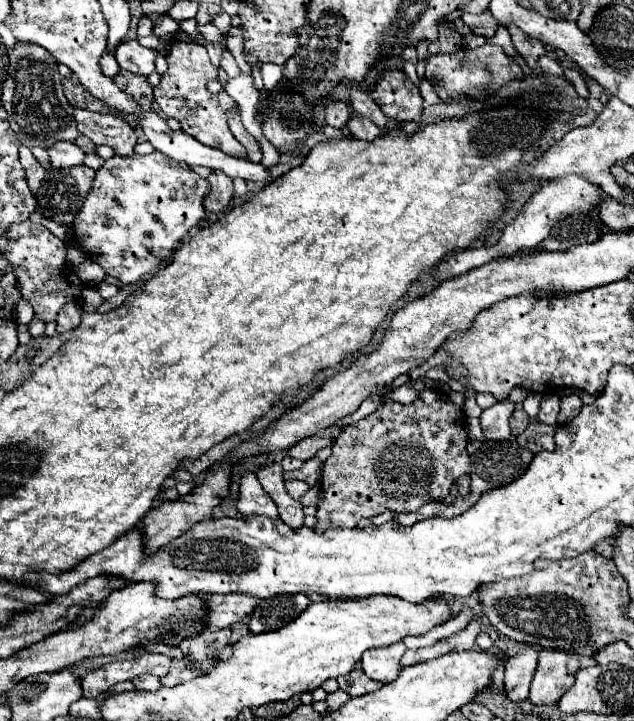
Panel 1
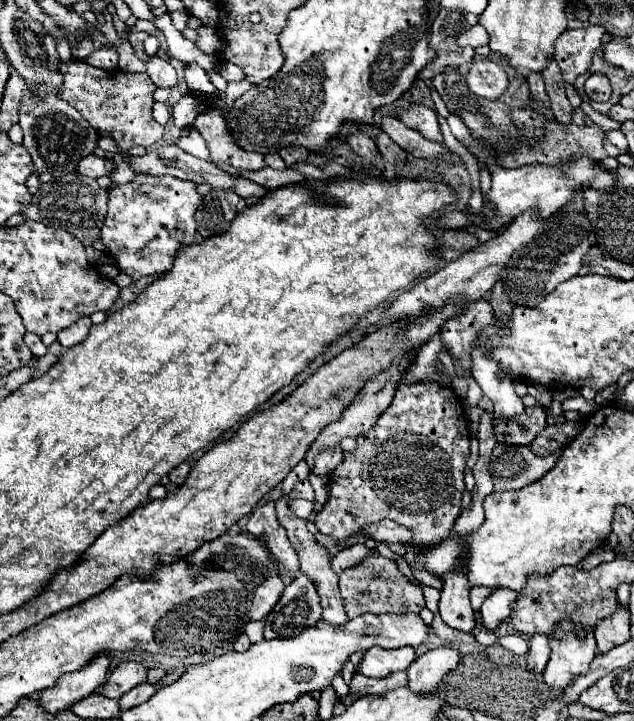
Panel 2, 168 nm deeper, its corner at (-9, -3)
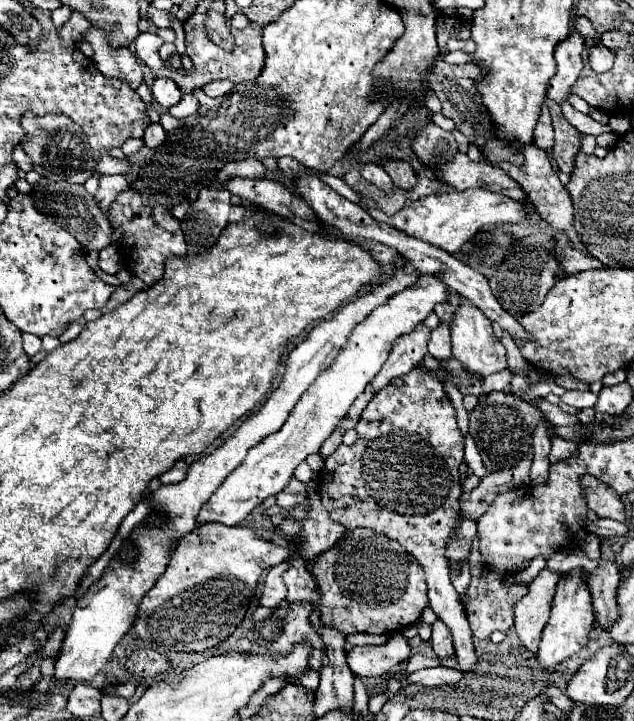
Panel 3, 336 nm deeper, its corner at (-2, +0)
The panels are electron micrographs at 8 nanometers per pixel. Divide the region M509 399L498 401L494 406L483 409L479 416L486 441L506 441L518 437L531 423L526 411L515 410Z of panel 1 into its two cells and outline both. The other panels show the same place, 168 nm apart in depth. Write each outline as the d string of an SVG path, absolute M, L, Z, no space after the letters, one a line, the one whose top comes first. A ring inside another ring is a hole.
M506 399L496 402L488 409L483 409L479 420L486 441L506 441L513 437L509 427L509 418L515 412L514 406L515 404Z
M523 409L515 410L509 418L509 427L513 437L518 437L518 435L522 434L526 427L529 426L529 423L531 423L530 421L531 418L526 414L526 411Z

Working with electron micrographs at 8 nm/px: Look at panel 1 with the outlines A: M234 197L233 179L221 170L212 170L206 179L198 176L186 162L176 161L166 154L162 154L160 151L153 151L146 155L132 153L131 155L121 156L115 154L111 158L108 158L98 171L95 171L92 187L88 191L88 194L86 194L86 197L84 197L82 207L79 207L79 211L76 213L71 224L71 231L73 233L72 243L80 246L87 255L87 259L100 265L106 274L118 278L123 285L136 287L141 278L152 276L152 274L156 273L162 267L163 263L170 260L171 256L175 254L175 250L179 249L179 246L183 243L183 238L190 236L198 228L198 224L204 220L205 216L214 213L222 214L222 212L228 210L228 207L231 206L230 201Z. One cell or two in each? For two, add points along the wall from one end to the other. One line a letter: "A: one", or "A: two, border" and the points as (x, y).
A: two, border (207, 179), (210, 189), (204, 199), (204, 209), (208, 213)

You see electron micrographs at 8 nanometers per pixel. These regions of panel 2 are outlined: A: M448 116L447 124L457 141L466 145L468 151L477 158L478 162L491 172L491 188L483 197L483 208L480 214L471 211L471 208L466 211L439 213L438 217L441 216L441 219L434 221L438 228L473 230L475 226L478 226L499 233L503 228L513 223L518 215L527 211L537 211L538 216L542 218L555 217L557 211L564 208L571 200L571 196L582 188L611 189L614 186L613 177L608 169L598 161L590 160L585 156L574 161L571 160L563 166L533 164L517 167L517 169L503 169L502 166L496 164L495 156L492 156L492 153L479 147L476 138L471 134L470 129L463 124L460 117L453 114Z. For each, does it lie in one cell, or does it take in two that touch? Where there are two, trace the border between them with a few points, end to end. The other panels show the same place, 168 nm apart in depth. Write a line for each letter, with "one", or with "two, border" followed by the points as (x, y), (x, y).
A: one

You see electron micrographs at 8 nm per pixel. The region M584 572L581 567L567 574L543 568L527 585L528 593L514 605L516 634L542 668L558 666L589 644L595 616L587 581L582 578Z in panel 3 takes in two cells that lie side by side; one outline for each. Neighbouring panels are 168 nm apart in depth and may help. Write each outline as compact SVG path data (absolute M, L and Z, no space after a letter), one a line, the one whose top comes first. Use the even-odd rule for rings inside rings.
M581 567L575 568L564 574L556 585L550 617L535 655L542 668L550 669L558 666L589 644L591 631L595 629L595 616L587 581L582 578L584 572L585 569Z
M543 568L527 585L528 593L514 605L513 627L525 649L536 655L549 620L556 585L564 574Z

